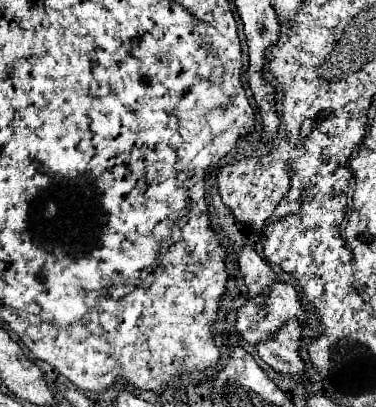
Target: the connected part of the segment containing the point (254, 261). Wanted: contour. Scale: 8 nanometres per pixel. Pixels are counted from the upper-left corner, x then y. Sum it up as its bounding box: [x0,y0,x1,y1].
[240,246,278,298]

